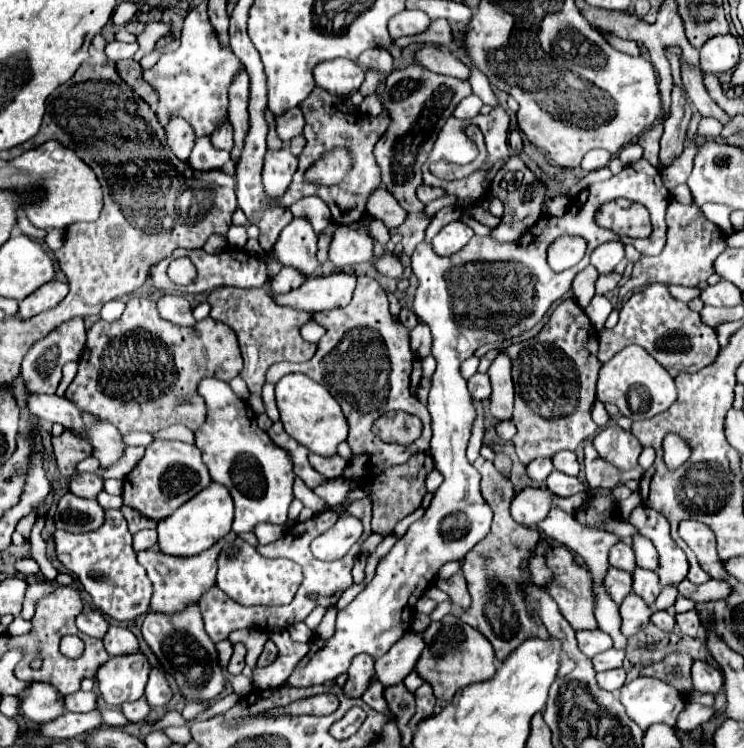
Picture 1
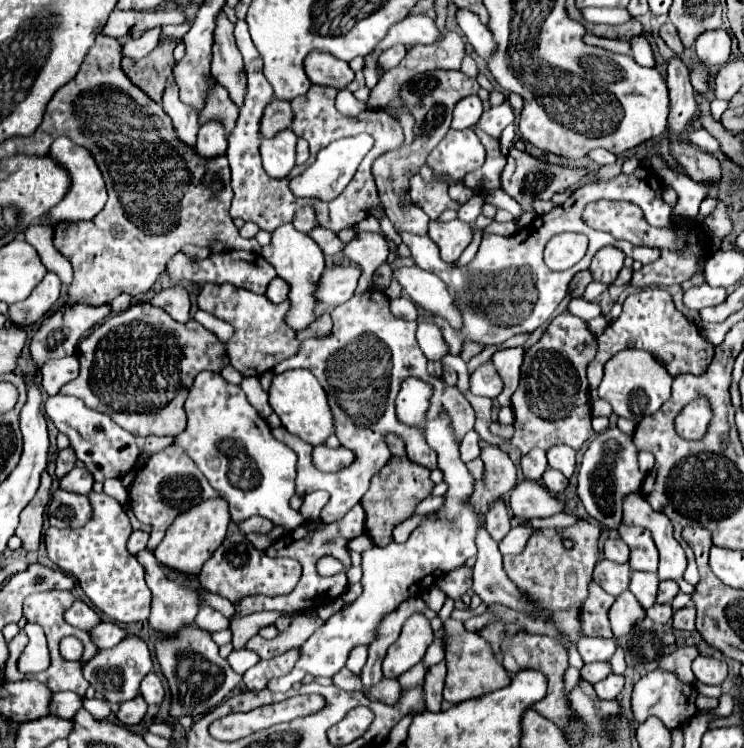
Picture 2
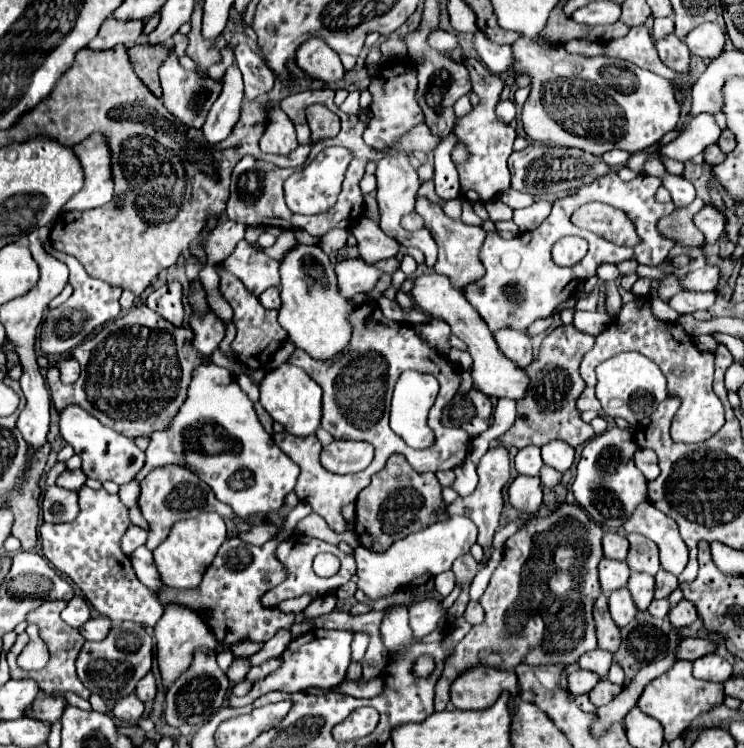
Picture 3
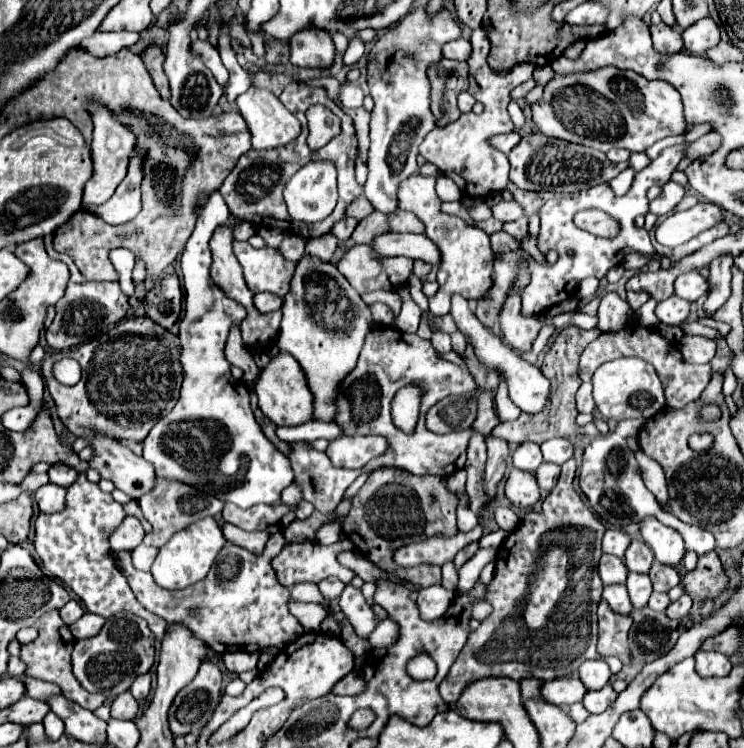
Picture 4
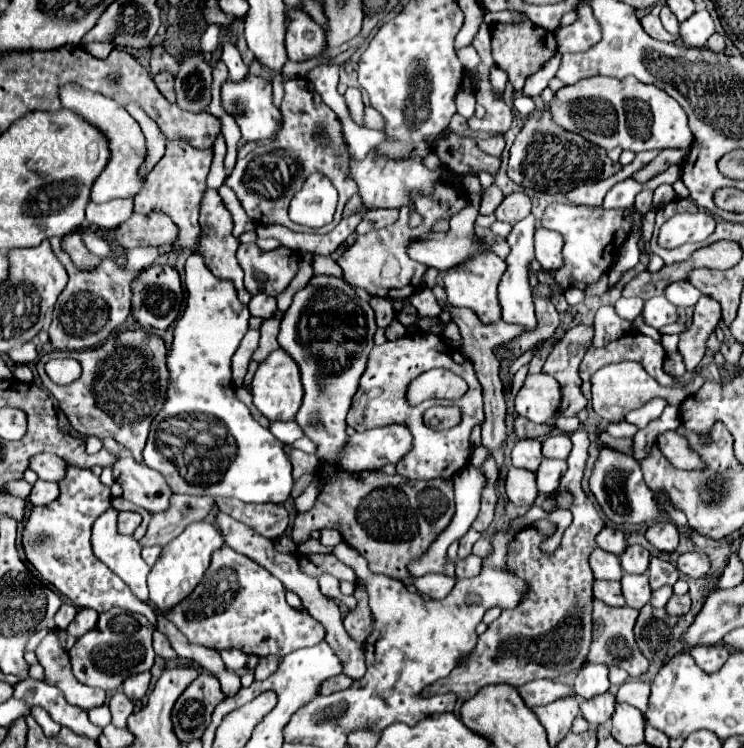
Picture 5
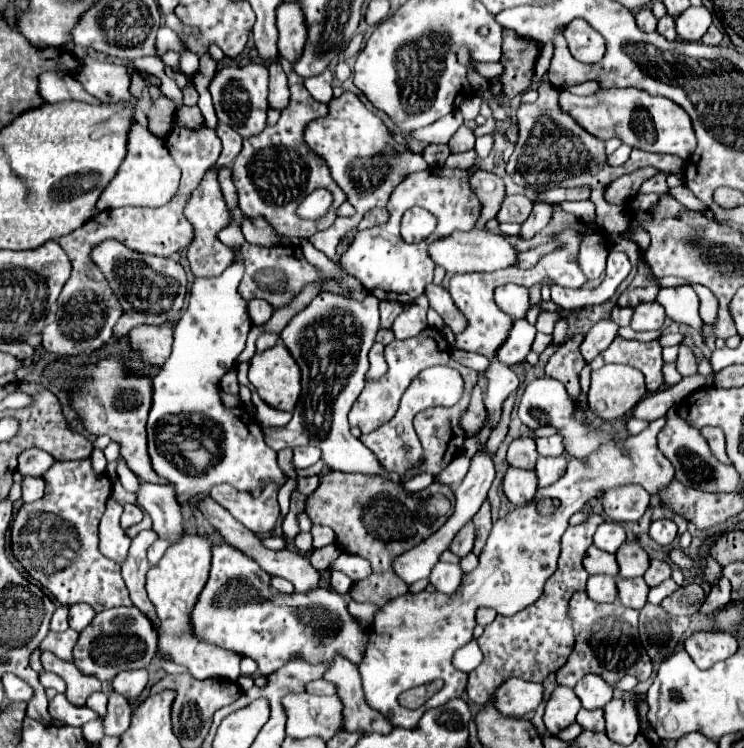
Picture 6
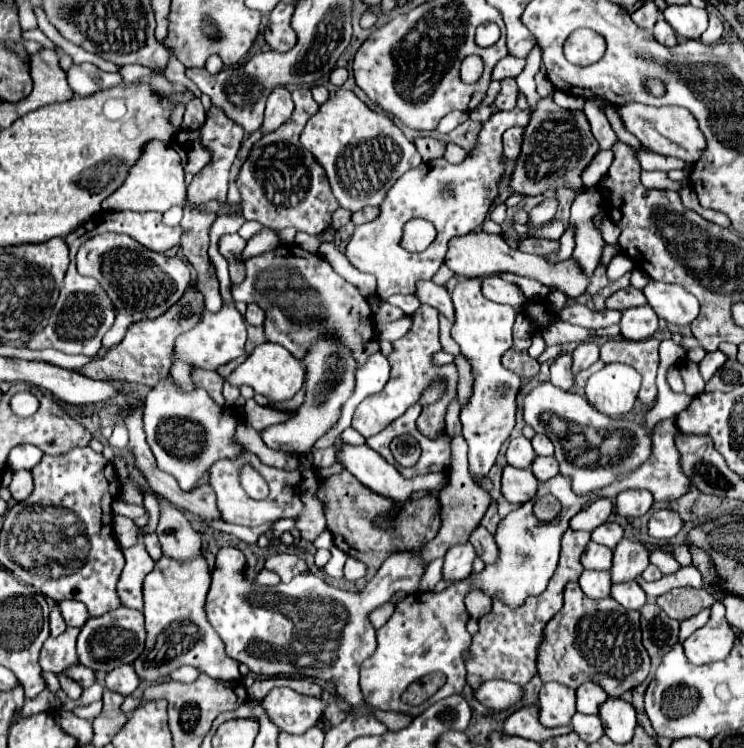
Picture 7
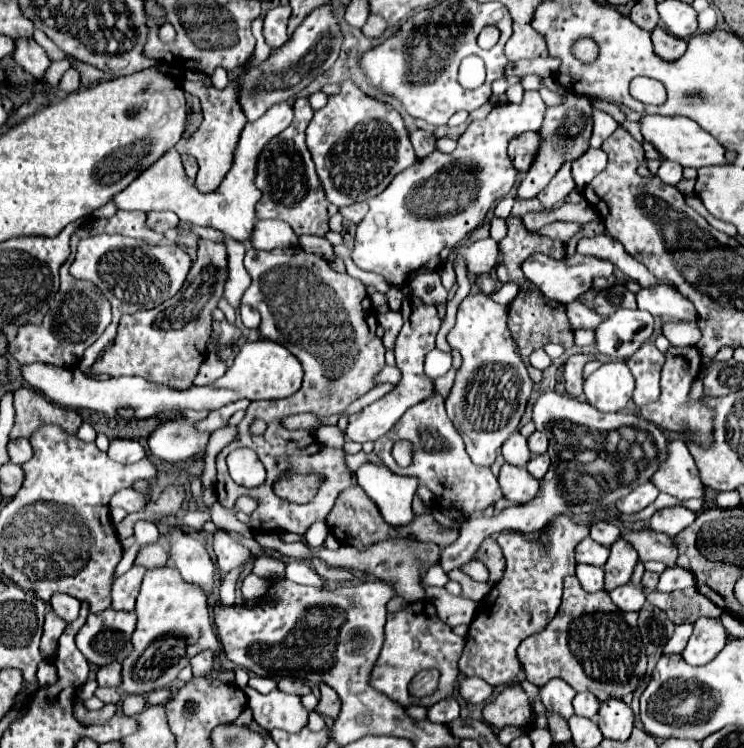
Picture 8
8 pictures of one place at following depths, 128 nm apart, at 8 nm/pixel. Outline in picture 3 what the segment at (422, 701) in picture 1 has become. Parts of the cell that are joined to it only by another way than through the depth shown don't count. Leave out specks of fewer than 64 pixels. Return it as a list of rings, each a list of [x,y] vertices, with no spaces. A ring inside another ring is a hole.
[[[558,502],[554,512],[546,518],[530,516],[526,524],[506,540],[502,560],[494,570],[490,584],[482,598],[478,600],[486,610],[482,624],[472,626],[472,630],[458,642],[454,654],[446,660],[442,678],[436,684],[436,710],[442,712],[450,700],[452,682],[466,670],[476,666],[490,666],[498,670],[512,670],[518,664],[528,666],[550,666],[562,664],[572,666],[578,658],[596,646],[596,622],[594,622],[594,602],[598,598],[598,562],[602,560],[602,528],[590,520],[586,510],[578,504]]]

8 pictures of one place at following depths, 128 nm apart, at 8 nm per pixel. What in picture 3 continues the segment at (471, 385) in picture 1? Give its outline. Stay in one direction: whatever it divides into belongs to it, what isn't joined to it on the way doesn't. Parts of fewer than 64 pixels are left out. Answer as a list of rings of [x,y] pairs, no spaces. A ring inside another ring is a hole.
[[[434,272],[428,276],[416,278],[412,298],[414,298],[416,306],[422,308],[424,312],[428,312],[430,316],[442,316],[450,324],[452,334],[456,334],[462,342],[468,344],[468,352],[474,358],[472,380],[478,390],[482,390],[484,394],[494,396],[494,398],[522,400],[526,396],[526,392],[530,390],[530,376],[526,374],[524,368],[520,368],[516,362],[512,362],[510,358],[506,358],[500,352],[500,348],[494,340],[494,334],[488,330],[486,322],[482,322],[480,314],[474,310],[474,306],[470,306],[470,302],[464,298],[464,294],[460,290],[454,290],[454,286],[450,284],[448,278],[442,278],[440,274],[434,274]]]

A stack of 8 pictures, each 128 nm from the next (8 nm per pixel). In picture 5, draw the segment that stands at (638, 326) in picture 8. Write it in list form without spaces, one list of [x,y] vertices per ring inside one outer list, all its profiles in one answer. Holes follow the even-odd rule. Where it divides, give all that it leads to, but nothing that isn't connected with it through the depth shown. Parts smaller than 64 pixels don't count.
[[[654,296],[644,302],[642,318],[648,326],[660,330],[662,326],[676,322],[676,308],[670,306],[670,302],[666,302],[664,296]]]

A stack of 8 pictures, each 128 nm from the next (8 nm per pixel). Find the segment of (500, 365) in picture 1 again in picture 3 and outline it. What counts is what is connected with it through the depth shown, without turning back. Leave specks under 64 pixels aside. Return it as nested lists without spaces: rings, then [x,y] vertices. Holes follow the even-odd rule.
[[[500,328],[494,332],[494,338],[498,342],[498,348],[518,366],[526,368],[532,362],[532,338],[524,330],[516,328]]]

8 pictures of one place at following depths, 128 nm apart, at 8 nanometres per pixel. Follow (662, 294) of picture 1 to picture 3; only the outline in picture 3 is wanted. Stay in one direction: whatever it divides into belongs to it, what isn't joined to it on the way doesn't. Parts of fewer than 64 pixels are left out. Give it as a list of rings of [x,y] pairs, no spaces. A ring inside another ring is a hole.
[[[636,298],[634,302],[624,304],[618,318],[596,336],[596,344],[586,352],[580,374],[588,386],[594,386],[594,368],[620,354],[620,352],[640,352],[662,370],[668,380],[668,396],[676,396],[682,406],[672,422],[672,438],[676,442],[702,442],[716,434],[716,430],[724,424],[724,408],[718,396],[712,390],[712,374],[714,374],[714,354],[698,352],[690,340],[690,336],[678,326],[660,322],[652,316],[650,302]]]

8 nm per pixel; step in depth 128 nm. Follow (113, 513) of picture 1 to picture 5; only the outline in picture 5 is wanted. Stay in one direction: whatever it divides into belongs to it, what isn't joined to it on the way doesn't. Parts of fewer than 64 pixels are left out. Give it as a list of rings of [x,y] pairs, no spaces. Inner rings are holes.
[[[66,466],[66,476],[58,482],[58,486],[60,486],[60,496],[54,500],[54,502],[50,502],[50,504],[46,504],[46,506],[34,506],[32,508],[32,512],[30,512],[30,516],[28,516],[28,520],[26,520],[26,524],[24,524],[24,530],[22,530],[22,546],[24,546],[24,554],[26,554],[26,560],[38,570],[38,574],[48,582],[48,584],[52,584],[62,596],[66,596],[72,604],[76,604],[78,608],[92,608],[92,610],[96,610],[96,612],[106,612],[106,610],[110,610],[112,606],[118,606],[118,608],[124,608],[124,610],[134,610],[134,612],[140,612],[140,614],[144,614],[150,622],[152,622],[152,625],[155,627],[155,632],[153,634],[153,648],[155,650],[155,653],[158,654],[158,656],[162,656],[164,660],[176,660],[178,656],[174,654],[174,650],[172,650],[172,646],[168,644],[168,640],[166,640],[166,636],[162,634],[161,632],[158,632],[156,630],[156,618],[154,618],[154,612],[148,608],[148,606],[144,606],[134,594],[132,594],[132,590],[104,564],[104,562],[100,562],[96,556],[94,556],[94,552],[92,552],[92,546],[90,546],[90,530],[92,530],[92,524],[96,522],[96,518],[102,514],[102,512],[106,512],[108,508],[110,508],[110,488],[108,486],[104,486],[102,482],[100,482],[100,478],[98,476],[94,476],[88,468],[78,468],[78,466]]]

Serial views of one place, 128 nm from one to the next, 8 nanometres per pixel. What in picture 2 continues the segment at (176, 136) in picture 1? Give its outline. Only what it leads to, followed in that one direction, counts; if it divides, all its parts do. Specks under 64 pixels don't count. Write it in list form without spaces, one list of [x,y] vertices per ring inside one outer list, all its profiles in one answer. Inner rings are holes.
[[[172,78],[168,80],[168,86],[164,90],[162,108],[172,118],[172,124],[176,128],[178,138],[184,144],[194,146],[196,144],[196,134],[200,130],[200,112],[180,100],[180,88]]]

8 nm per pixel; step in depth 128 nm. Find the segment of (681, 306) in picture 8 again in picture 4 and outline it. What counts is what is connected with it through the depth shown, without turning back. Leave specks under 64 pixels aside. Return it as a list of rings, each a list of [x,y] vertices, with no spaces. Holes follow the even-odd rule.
[[[690,272],[690,274],[682,274],[676,278],[674,290],[676,290],[674,292],[676,296],[680,296],[688,302],[696,302],[698,298],[702,298],[708,292],[708,282],[698,272]]]

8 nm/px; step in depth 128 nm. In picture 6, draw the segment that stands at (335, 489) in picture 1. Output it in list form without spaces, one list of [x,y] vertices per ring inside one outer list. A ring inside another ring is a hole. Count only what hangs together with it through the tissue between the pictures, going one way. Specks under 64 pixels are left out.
[[[110,498],[100,522],[100,550],[102,554],[106,554],[116,562],[124,562],[130,546],[130,538],[120,528],[120,514],[122,514],[122,504]],[[224,542],[212,546],[210,578],[198,598],[198,604],[194,606],[192,626],[202,640],[212,642],[224,650],[232,650],[240,656],[252,658],[264,676],[270,676],[278,668],[286,666],[294,656],[300,656],[304,662],[310,664],[332,664],[336,656],[342,656],[358,666],[368,644],[368,630],[364,626],[358,626],[358,620],[352,618],[344,604],[344,598],[336,590],[314,586],[304,594],[280,594],[276,588],[270,586],[270,574],[266,574],[244,552]]]

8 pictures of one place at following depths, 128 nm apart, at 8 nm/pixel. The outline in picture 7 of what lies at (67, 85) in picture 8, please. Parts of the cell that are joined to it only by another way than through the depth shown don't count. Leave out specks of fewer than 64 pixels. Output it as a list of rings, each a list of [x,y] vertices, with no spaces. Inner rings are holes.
[[[80,64],[68,70],[68,86],[78,96],[90,96],[98,90],[106,90],[110,86],[122,84],[120,74],[108,74],[96,68],[94,64]]]

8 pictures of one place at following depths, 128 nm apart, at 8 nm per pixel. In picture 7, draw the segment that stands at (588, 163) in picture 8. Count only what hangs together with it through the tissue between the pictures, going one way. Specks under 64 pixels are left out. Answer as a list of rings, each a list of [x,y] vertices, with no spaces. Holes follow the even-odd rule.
[[[600,150],[596,154],[596,158],[584,168],[586,174],[582,174],[582,184],[586,186],[586,190],[590,190],[592,186],[598,184],[598,180],[606,174],[610,164],[612,164],[612,152],[610,150]]]

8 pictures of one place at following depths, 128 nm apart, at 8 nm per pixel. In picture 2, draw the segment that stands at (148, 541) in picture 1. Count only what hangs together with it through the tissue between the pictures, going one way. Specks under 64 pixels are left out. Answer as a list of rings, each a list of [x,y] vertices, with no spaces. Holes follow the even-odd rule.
[[[134,530],[128,538],[128,552],[130,554],[138,554],[140,550],[146,548],[146,542],[148,542],[148,532],[142,532],[142,530]]]

